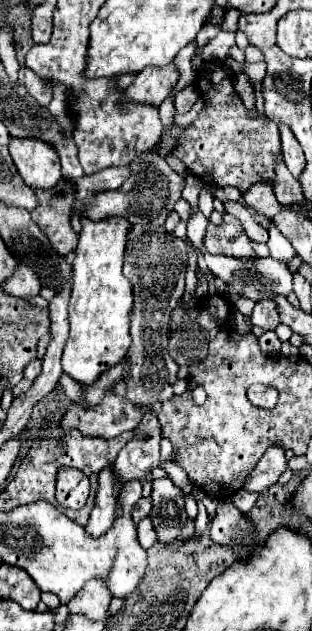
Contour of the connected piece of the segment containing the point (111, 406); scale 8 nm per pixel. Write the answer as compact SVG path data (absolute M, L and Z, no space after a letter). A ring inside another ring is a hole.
M107 392L103 404L97 404L95 408L85 410L79 404L69 406L59 422L59 428L63 434L79 430L87 436L113 438L123 430L135 430L139 416L143 416L143 412L139 412L139 408L135 408L135 404L131 404L127 398L119 398L115 392Z

